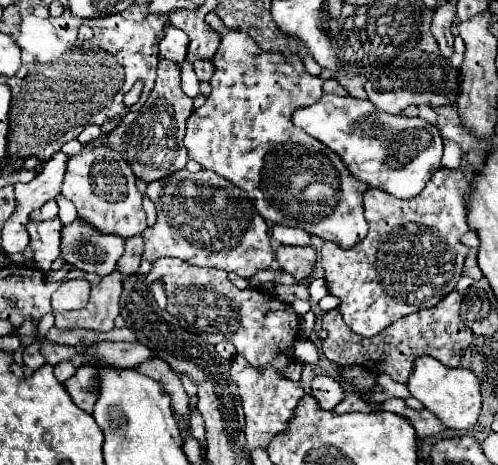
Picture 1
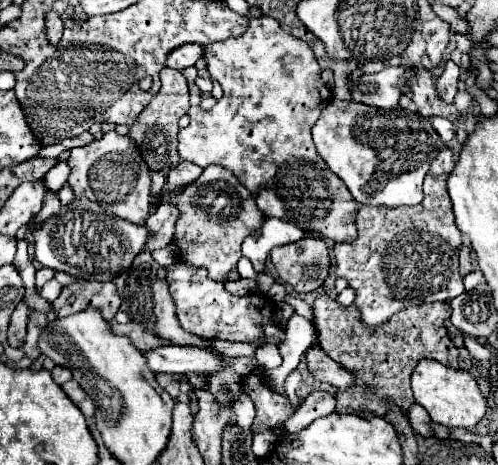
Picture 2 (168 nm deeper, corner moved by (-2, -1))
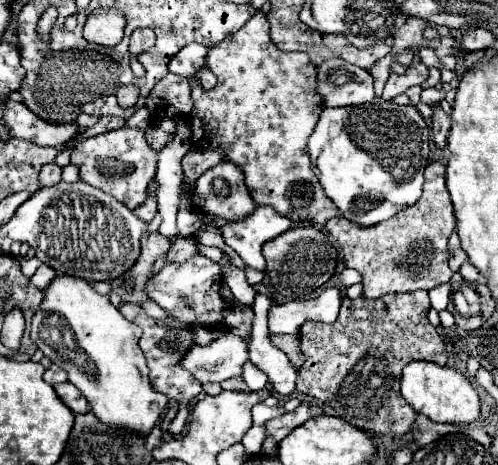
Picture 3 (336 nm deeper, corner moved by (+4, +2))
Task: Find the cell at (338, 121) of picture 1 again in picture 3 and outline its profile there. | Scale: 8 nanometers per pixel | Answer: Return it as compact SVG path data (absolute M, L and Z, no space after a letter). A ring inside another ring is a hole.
M372 102L364 106L344 106L344 108L324 108L320 122L312 138L308 140L308 152L312 158L314 172L326 196L336 204L340 216L352 224L364 228L376 226L406 206L414 206L422 194L424 170L428 166L430 140L428 124L414 106L398 106L394 102Z

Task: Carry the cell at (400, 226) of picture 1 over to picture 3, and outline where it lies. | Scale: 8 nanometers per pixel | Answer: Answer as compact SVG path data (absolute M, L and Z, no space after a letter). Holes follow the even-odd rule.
M432 162L424 170L424 194L422 198L392 216L380 226L360 230L336 216L326 222L326 230L338 240L344 250L344 262L348 268L358 270L364 280L364 296L380 298L394 292L416 292L432 290L438 284L450 282L452 270L448 268L448 238L456 228L454 206L446 188L446 168L440 162Z

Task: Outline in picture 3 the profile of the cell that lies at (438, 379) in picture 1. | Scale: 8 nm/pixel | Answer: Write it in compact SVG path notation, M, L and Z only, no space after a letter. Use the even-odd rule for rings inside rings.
M410 362L404 368L402 396L418 412L438 424L470 424L480 416L480 398L468 378L454 368L432 362Z

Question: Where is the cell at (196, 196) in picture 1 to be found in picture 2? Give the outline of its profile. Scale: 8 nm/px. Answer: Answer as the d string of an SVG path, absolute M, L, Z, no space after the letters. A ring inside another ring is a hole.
M208 165L194 183L184 185L184 189L174 191L174 195L172 191L168 195L164 187L158 195L158 203L162 203L164 197L180 211L172 239L178 247L178 257L188 265L208 269L214 281L226 281L230 271L236 269L244 237L256 233L264 223L264 215L258 211L254 197L228 169L218 165Z

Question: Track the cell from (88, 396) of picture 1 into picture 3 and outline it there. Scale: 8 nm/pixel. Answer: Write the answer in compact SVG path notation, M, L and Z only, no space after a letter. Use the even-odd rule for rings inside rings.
M64 382L64 384L56 384L54 386L58 398L74 412L74 414L80 414L80 412L88 412L88 400L82 396L82 392L70 384L70 382Z

